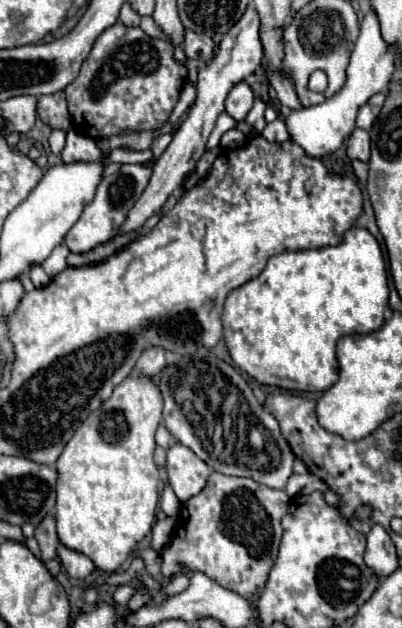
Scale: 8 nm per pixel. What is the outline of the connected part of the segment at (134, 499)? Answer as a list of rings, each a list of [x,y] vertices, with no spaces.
[[[140,372],[130,374],[114,394],[102,402],[100,410],[92,412],[76,430],[64,452],[56,460],[56,532],[60,542],[76,552],[86,554],[98,570],[114,572],[136,548],[136,544],[150,534],[156,522],[158,506],[158,466],[154,464],[154,434],[162,422],[162,394],[156,382]]]

